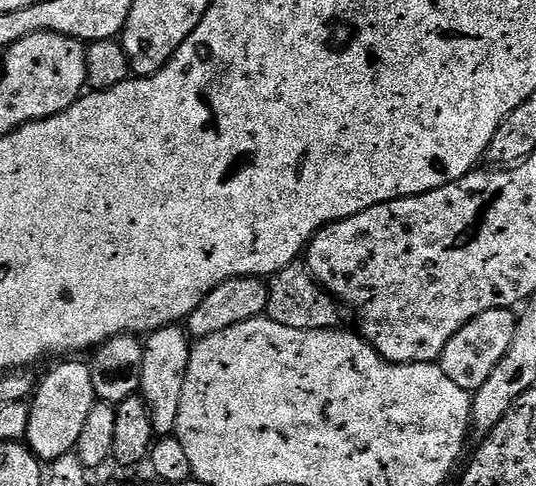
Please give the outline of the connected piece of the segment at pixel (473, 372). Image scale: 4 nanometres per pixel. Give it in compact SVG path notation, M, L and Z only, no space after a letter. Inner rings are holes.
M509 307L500 309L488 309L488 313L480 313L480 317L472 317L448 345L444 345L444 353L440 360L440 365L444 369L444 374L452 380L455 385L460 385L460 389L471 393L480 389L484 381L504 361L504 353L512 346L512 337L516 337L516 325L518 315Z

